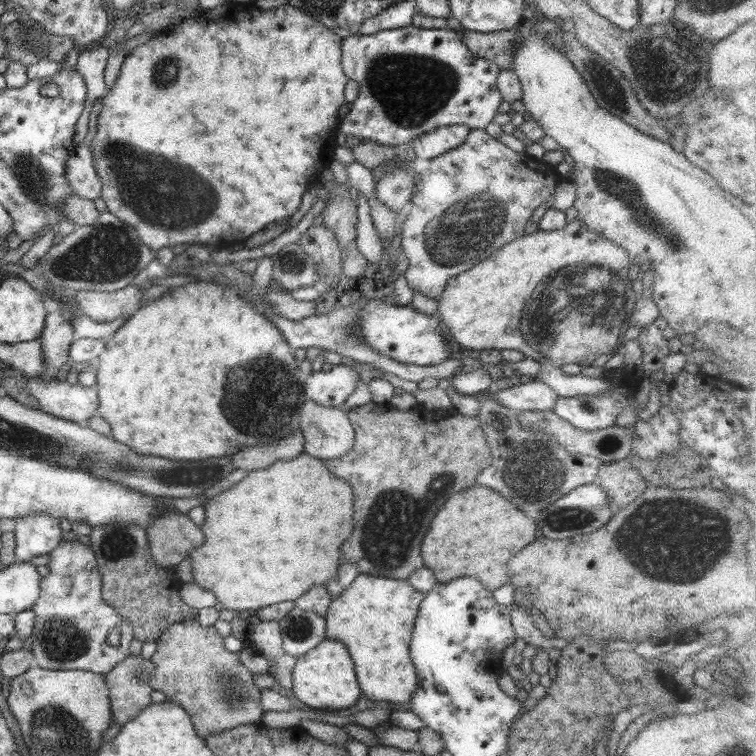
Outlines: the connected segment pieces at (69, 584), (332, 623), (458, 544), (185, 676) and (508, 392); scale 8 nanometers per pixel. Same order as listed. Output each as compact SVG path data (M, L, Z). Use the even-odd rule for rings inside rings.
M63 538L58 545L47 553L46 567L48 574L40 577L39 594L33 602L33 631L30 652L33 654L33 665L44 670L81 670L106 675L127 656L130 656L129 642L134 639L130 625L119 613L101 598L101 574L97 572L97 564L90 546L78 541L67 542ZM117 628L120 635L119 646L107 644L107 635Z
M358 574L327 606L323 616L326 639L345 646L353 662L358 688L372 702L408 704L417 690L417 675L409 657L409 642L423 596L407 580Z
M476 484L463 490L465 492L451 494L435 514L421 544L421 558L425 568L429 568L439 582L461 574L461 577L479 578L492 593L509 582L505 562L533 542L538 535L535 534L537 528L531 518L501 498L498 492Z
M187 618L185 621L165 627L155 643L157 648L150 658L150 662L154 665L149 678L150 688L162 692L191 716L197 736L204 738L235 726L260 723L262 714L260 691L254 686L253 674L239 662L237 653L225 650L222 638L213 626L199 625L196 618Z
M535 378L527 383L517 383L514 381L512 387L492 390L490 396L499 405L516 413L533 410L551 410L558 398L557 393Z

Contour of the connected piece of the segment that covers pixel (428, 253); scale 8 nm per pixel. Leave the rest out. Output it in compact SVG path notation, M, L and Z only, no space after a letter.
M483 129L469 130L460 146L429 160L427 170L417 176L415 193L409 203L411 209L400 230L401 254L409 261L403 276L411 291L436 299L441 296L449 278L453 279L458 273L469 270L506 242L523 235L525 223L533 209L543 202L547 209L551 208L551 198L559 180L553 167L525 152L513 152Z

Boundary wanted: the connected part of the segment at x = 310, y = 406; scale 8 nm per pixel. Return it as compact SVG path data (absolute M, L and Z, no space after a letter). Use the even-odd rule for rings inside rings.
M303 399L298 429L303 435L304 453L322 461L339 458L353 446L354 431L347 411L337 406L319 406Z

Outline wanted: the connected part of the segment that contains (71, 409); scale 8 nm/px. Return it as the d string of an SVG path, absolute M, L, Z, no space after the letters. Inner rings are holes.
M27 377L27 394L35 400L37 411L45 416L81 423L96 414L98 403L96 385L89 388L55 379L43 383L37 380L37 377Z

